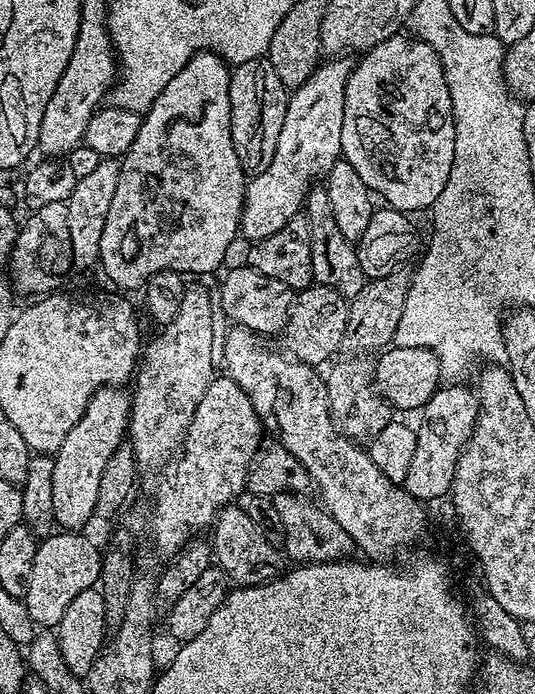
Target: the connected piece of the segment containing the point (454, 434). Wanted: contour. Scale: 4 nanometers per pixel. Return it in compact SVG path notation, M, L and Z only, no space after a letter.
M448 382L437 388L419 413L420 424L415 425L414 459L410 462L410 471L406 473L402 485L415 500L440 500L451 493L460 452L472 437L476 420L482 411L479 395L462 385L460 382Z

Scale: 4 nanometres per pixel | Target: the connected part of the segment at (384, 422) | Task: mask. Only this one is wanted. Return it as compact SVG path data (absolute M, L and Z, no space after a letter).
M360 354L353 355L348 359L352 360L337 359L327 369L329 372L326 372L326 383L328 385L330 410L336 427L344 435L353 437L360 442L371 442L375 436L382 434L382 430L386 430L388 424L393 423L394 409L376 391L373 361Z

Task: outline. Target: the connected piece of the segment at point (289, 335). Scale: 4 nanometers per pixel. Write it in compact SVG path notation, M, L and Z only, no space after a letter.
M313 283L303 289L295 297L292 310L288 314L282 333L285 344L283 347L304 364L327 365L337 355L335 352L342 348L348 335L348 305L346 297L325 284Z

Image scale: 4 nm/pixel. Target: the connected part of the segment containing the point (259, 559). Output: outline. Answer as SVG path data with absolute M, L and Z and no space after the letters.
M233 502L220 509L210 535L215 563L233 585L249 588L268 584L284 575L286 560L281 549L267 540L266 534L262 534L262 529L250 519L250 514L246 514L246 510L239 503Z

